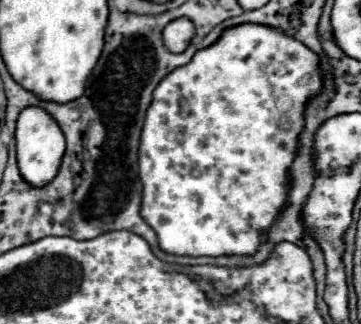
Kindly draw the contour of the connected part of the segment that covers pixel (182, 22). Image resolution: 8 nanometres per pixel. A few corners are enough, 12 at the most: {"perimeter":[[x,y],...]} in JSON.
{"perimeter":[[188,18],[172,20],[164,28],[164,46],[180,54],[194,36]]}

